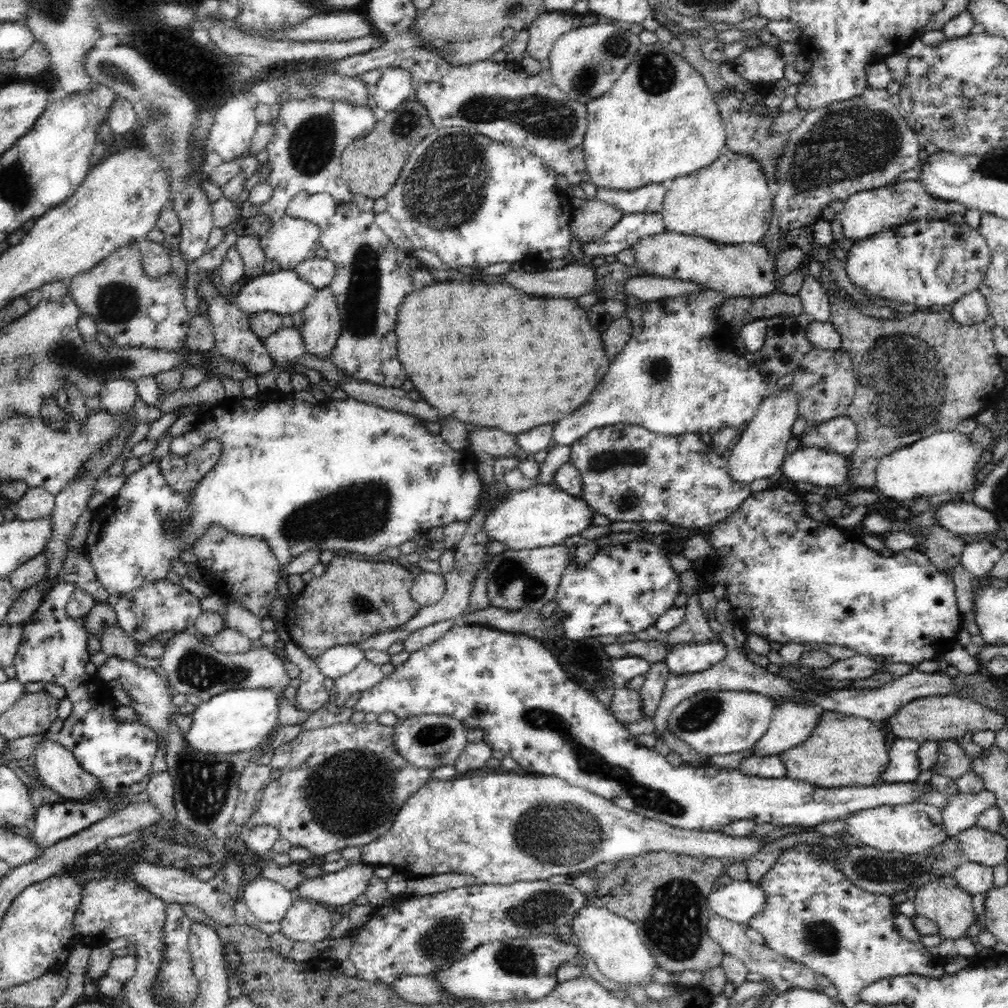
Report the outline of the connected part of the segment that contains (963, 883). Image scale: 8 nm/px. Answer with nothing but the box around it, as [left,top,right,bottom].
[954,862,993,895]

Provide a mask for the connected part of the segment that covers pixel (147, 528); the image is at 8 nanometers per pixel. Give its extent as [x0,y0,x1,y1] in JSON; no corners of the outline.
[83,391,482,598]

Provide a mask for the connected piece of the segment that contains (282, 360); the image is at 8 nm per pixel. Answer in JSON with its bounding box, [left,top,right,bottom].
[263,327,304,366]

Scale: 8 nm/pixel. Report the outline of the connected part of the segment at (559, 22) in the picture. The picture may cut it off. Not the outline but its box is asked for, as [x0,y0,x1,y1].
[528,11,574,60]

